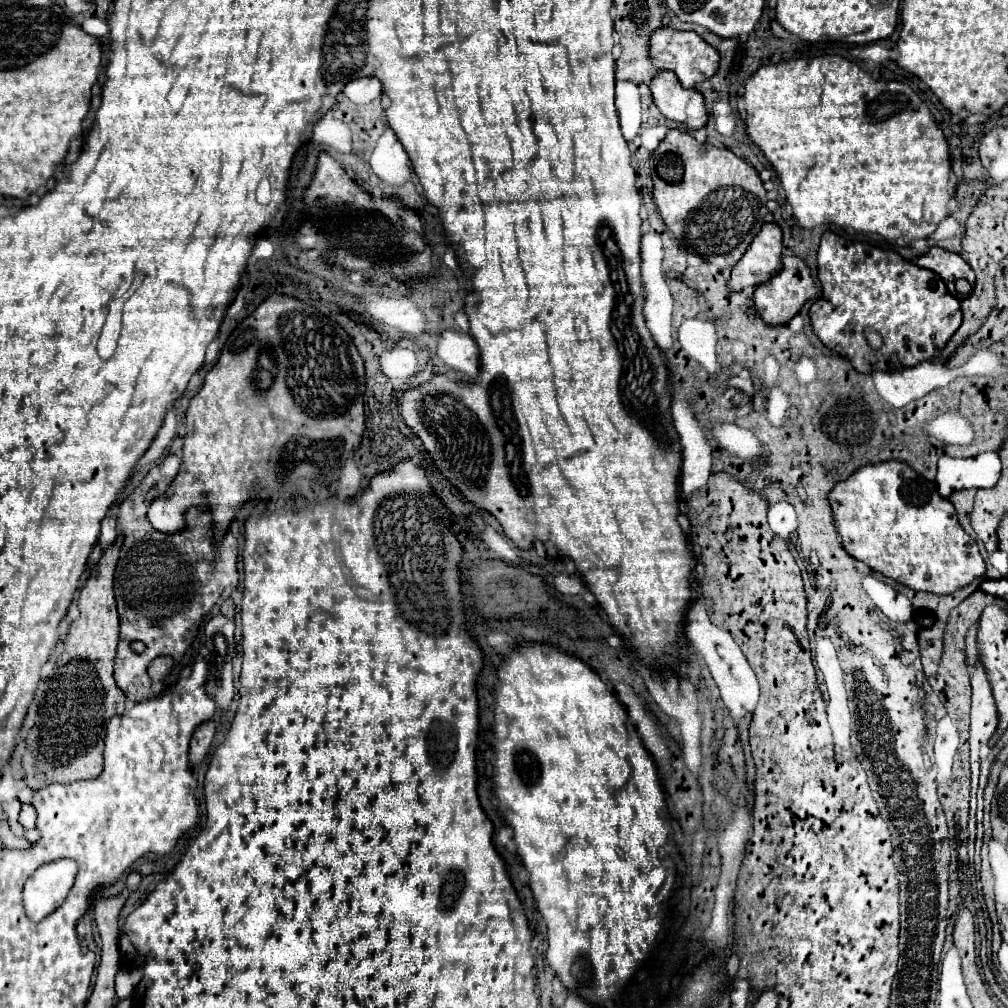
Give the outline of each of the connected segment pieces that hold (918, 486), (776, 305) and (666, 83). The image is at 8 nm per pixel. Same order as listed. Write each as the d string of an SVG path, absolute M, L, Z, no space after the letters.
M886 460L856 468L846 480L838 482L828 492L828 502L832 508L834 528L842 538L842 548L874 572L880 572L912 590L952 594L986 572L976 542L958 524L952 502L938 494L936 482L922 478L906 462Z
M782 256L782 268L778 274L774 274L768 282L762 282L760 286L754 288L754 308L758 312L758 316L770 324L770 326L780 326L786 324L792 316L796 316L800 312L800 308L818 294L818 288L810 276L808 266L796 258L796 256Z
M658 72L650 82L650 92L664 118L684 124L688 130L700 130L708 122L702 94L682 88L674 72Z

